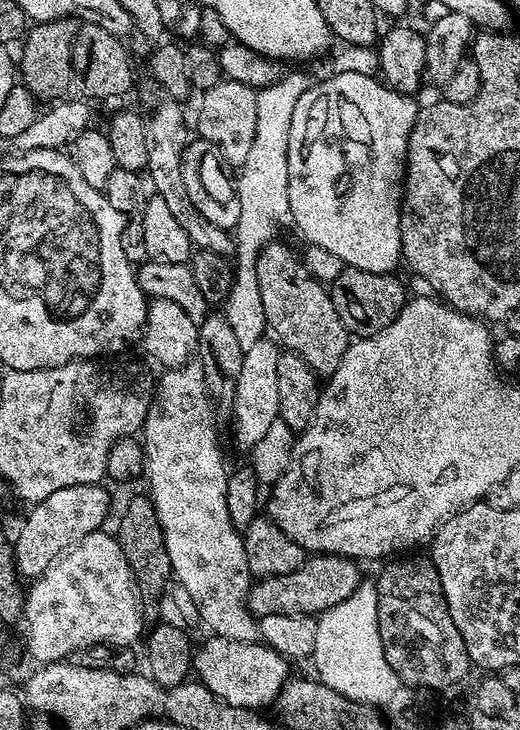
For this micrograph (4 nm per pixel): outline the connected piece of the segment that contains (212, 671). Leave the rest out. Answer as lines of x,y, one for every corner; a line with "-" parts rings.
209,635
208,641
204,645
195,649
192,657
192,669
195,679
199,683
208,687
211,692
220,700
224,700
230,706
239,708
250,708
253,710
264,710
264,707
275,705
280,697
280,691
290,679
288,667
289,661
285,657
279,656
273,648
268,648
263,642
238,642
237,640
227,640
221,636

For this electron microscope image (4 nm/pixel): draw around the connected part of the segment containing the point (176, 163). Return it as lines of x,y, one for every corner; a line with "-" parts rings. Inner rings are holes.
164,96
156,104
156,109
152,113
147,113
146,123
146,158
148,166
146,169
147,179
154,187
155,195
166,201
166,206
178,218
178,223
182,225
182,230
190,238
190,242
199,251
213,252
219,256
228,258
234,252
234,240
225,229
214,226
199,213
191,201
190,194
186,190
186,179
183,178
183,152
190,141
188,128
184,125
184,112
180,109
180,104
170,97

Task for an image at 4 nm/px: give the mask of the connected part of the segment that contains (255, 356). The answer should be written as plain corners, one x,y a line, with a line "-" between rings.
261,338
254,346
243,349
242,370
238,376
237,393
230,409
232,416
232,436
244,454
251,453
266,435
266,430
280,414
278,406
278,358
282,348
275,339

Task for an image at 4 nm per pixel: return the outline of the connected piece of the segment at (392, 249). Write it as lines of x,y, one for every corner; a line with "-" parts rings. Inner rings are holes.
338,73
329,75
329,80
313,83
311,88
298,98
298,106
294,106
294,119
290,121
290,150
288,151
288,201
290,202
290,220
305,236
308,244
322,246
322,250
330,250
330,254
338,254
342,262
349,268
370,270
371,272
395,273
396,263
402,260
400,251
400,201
404,191
404,174
408,158
408,139
410,130
416,121
418,104
411,95
395,92
393,88
381,82
376,76
356,73

